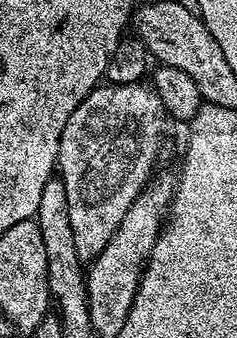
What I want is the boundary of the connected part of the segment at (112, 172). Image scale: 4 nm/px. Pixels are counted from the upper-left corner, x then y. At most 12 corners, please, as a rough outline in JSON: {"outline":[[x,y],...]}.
{"outline":[[99,85],[58,166],[76,253],[112,241],[151,178],[153,86]]}

